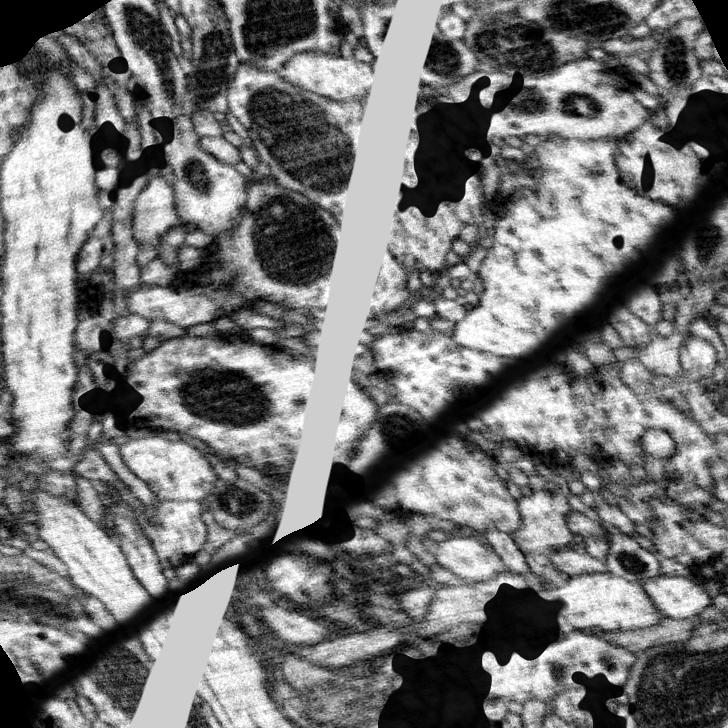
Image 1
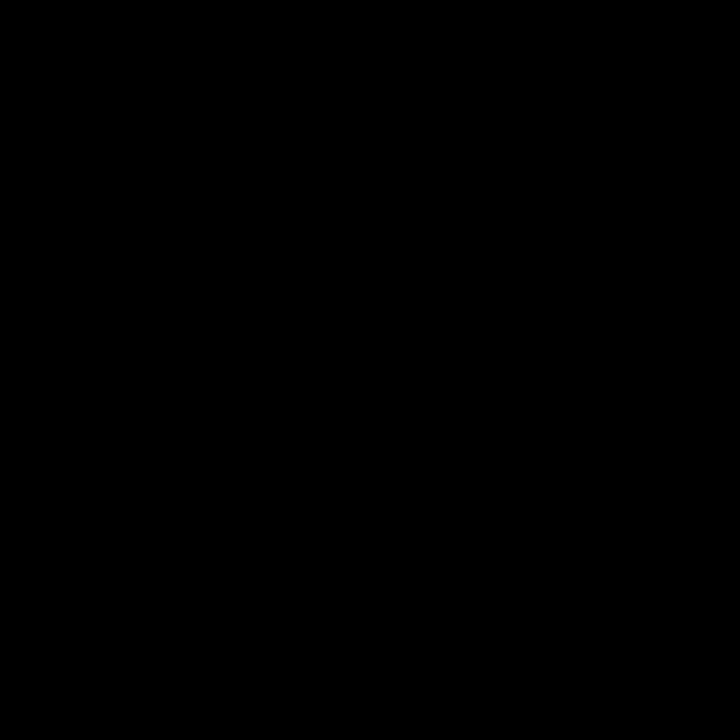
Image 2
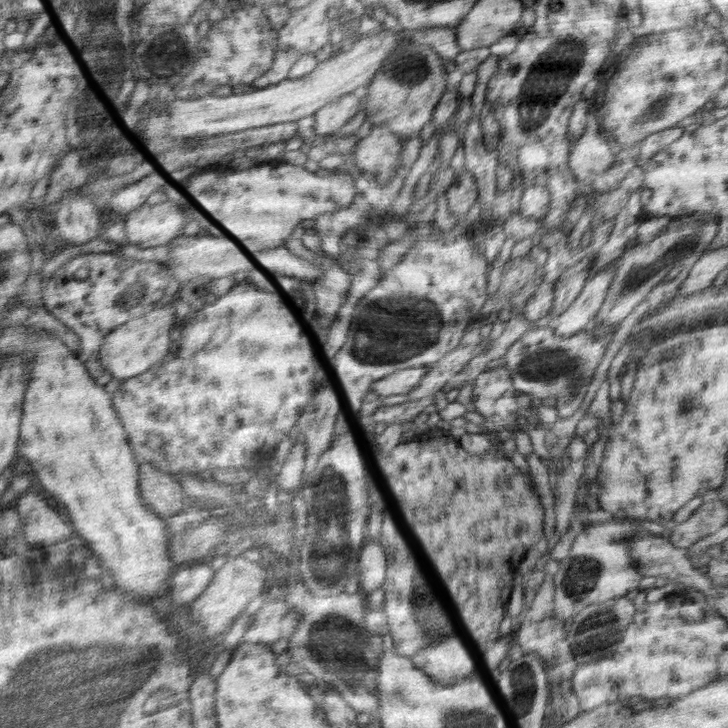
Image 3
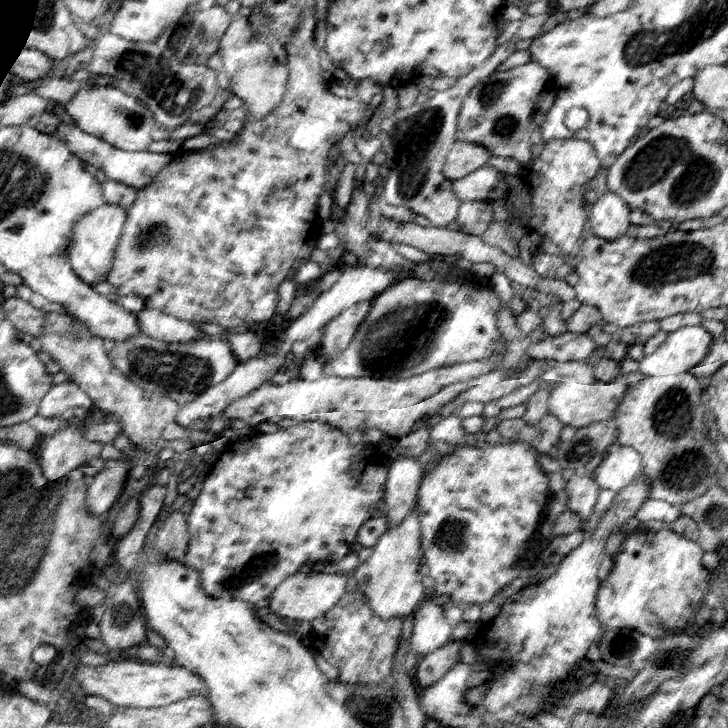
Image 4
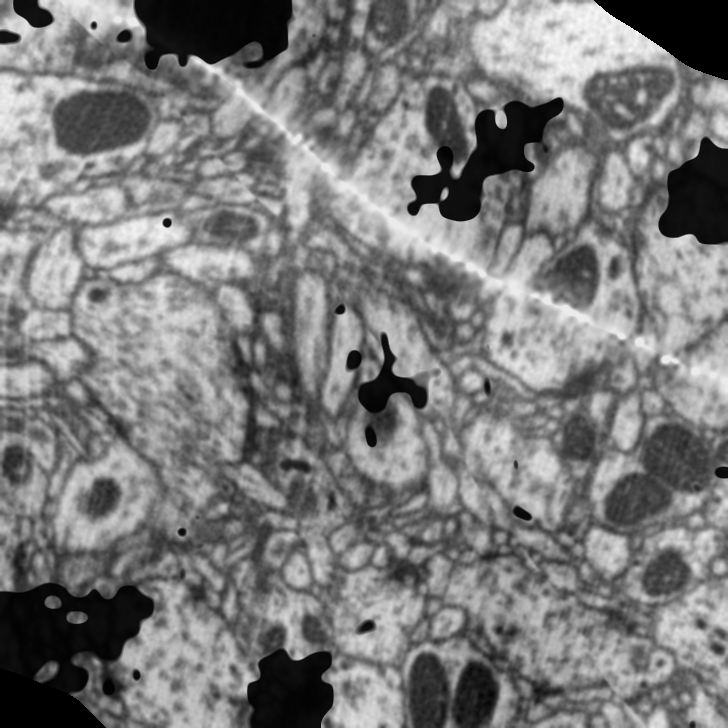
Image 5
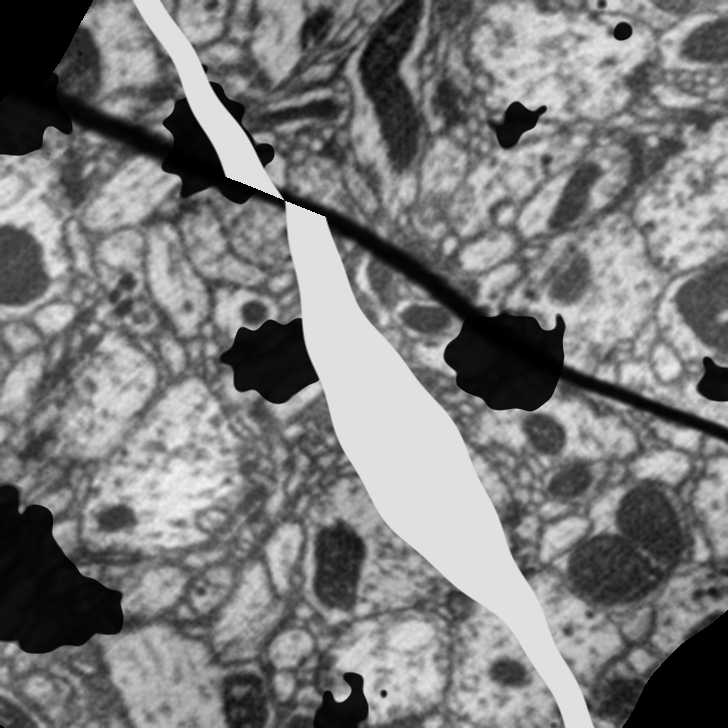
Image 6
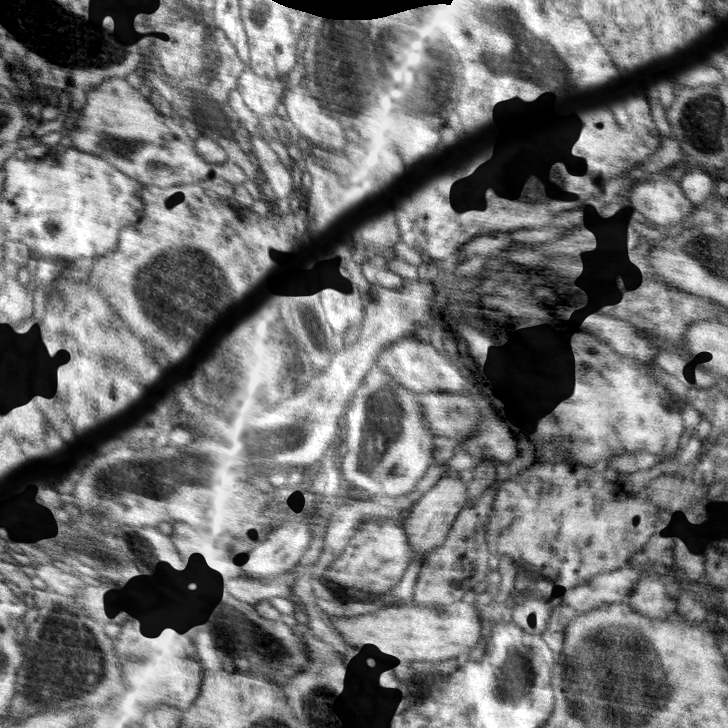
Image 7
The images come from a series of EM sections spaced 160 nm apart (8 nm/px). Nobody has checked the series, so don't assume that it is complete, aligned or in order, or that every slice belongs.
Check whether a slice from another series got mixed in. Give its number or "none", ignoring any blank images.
none

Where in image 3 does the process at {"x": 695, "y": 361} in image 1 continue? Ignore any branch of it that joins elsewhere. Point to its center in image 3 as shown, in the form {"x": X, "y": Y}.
{"x": 590, "y": 158}

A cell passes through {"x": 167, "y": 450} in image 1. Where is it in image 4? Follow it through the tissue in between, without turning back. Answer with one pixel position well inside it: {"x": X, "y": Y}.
{"x": 305, "y": 594}

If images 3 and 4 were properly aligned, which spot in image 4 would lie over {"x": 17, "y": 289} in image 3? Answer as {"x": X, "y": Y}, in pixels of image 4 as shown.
{"x": 346, "y": 716}

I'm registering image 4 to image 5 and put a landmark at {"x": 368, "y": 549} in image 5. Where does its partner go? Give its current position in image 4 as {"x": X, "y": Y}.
{"x": 484, "y": 246}

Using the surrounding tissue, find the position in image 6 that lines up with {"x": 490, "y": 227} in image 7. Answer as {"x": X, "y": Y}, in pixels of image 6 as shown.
{"x": 311, "y": 558}

